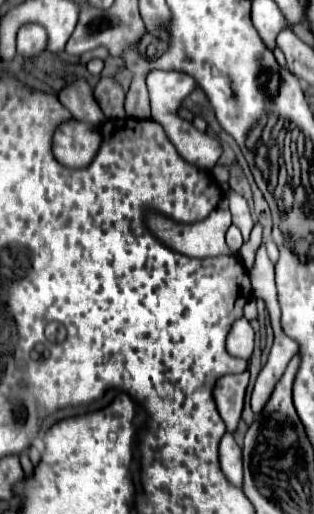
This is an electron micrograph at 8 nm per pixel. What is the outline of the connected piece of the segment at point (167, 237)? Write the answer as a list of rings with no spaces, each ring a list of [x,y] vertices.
[[[216,208],[214,212],[210,212],[210,216],[206,220],[194,222],[194,224],[178,224],[172,218],[166,218],[164,214],[158,214],[156,210],[148,210],[148,216],[146,216],[146,228],[164,246],[168,246],[170,250],[180,252],[184,256],[190,256],[190,258],[210,258],[210,256],[224,256],[224,254],[228,256],[228,254],[232,254],[230,248],[224,242],[224,234],[226,234],[230,224],[232,224],[230,210],[222,210],[222,208]]]

